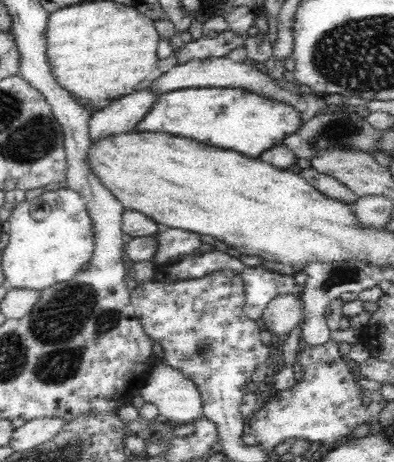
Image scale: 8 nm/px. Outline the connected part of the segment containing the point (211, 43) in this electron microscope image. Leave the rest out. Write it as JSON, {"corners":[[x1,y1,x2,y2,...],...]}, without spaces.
{"corners":[[225,30,215,38,201,37,188,42,175,52,176,64,184,64,188,60,206,60,225,57,230,51,245,46,246,35,238,35]]}

